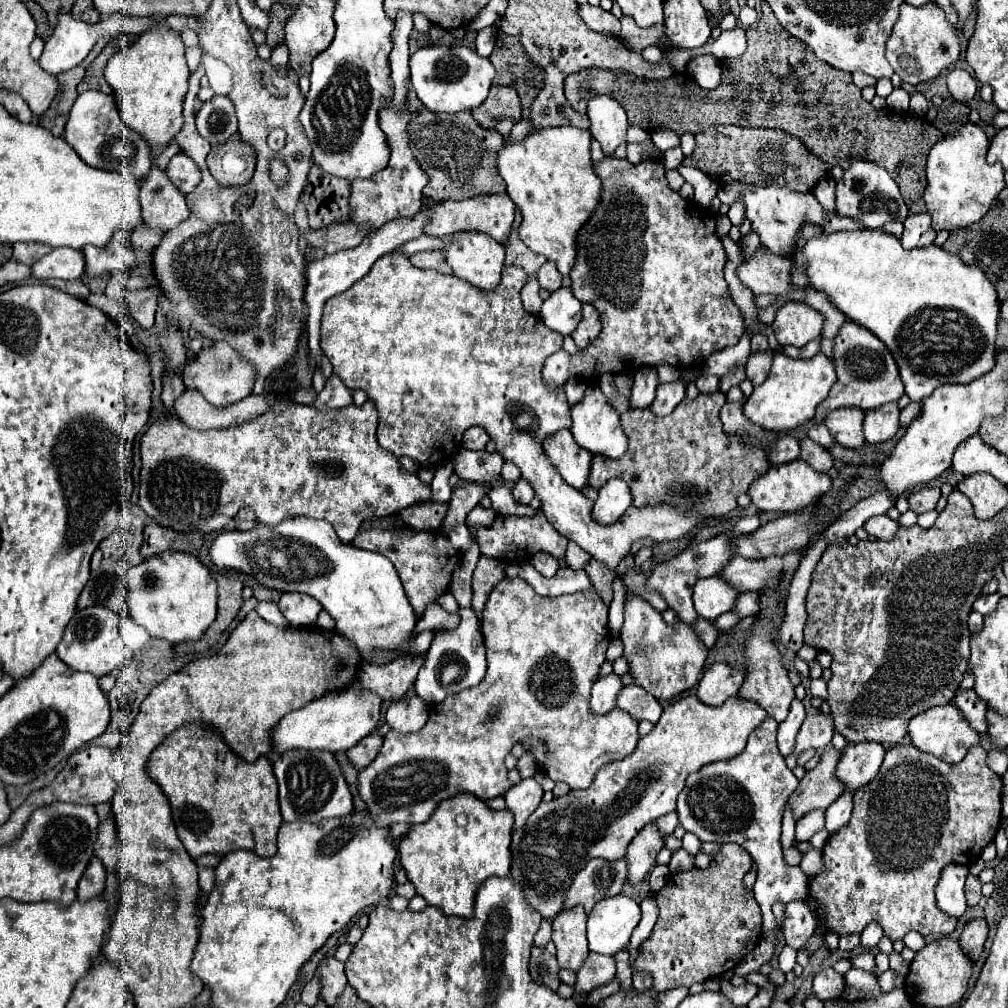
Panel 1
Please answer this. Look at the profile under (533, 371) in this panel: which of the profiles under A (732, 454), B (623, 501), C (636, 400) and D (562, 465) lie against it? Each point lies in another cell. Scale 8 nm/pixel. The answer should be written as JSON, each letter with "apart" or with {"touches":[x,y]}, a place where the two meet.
{"A":{"touches":[671,505]},"B":{"touches":[605,524]},"C":"apart","D":{"touches":[554,465]}}

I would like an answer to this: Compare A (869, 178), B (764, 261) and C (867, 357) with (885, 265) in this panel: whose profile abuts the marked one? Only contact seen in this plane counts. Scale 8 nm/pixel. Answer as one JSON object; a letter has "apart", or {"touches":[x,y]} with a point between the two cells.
{"A":{"touches":[872,228]},"B":{"touches":[791,264]},"C":{"touches":[886,348]}}

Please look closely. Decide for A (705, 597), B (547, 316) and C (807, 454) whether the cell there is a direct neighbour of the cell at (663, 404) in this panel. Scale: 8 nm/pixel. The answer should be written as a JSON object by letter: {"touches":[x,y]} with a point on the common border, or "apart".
{"A":"apart","B":"apart","C":"apart"}

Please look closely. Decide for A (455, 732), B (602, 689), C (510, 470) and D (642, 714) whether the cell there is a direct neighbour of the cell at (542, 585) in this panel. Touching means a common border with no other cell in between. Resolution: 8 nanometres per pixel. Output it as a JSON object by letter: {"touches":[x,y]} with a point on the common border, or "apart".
{"A":{"touches":[545,595]},"B":"apart","C":"apart","D":"apart"}

